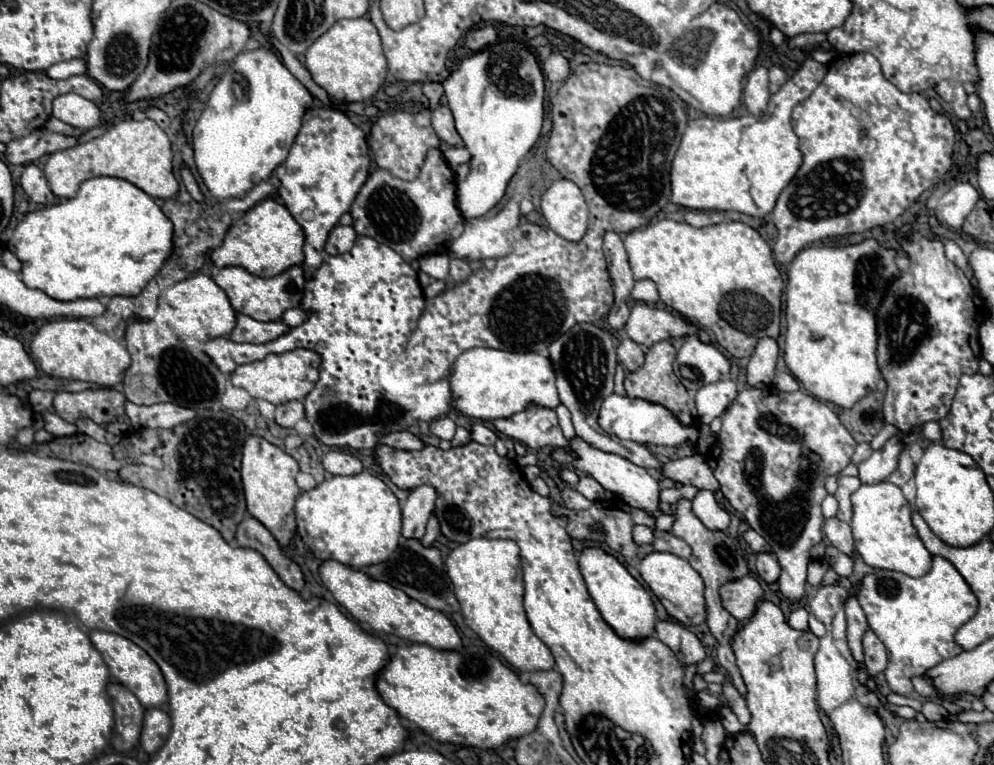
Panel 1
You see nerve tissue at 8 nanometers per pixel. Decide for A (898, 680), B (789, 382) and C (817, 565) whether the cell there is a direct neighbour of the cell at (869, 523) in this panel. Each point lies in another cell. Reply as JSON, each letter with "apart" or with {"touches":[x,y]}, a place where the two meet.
{"A":{"touches":[908,574]},"B":"apart","C":"apart"}

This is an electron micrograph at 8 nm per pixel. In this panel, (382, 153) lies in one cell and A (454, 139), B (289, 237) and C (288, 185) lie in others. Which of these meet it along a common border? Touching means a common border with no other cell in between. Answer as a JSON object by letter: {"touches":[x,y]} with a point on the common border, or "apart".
{"A":{"touches":[433,128]},"B":"apart","C":{"touches":[368,148]}}

